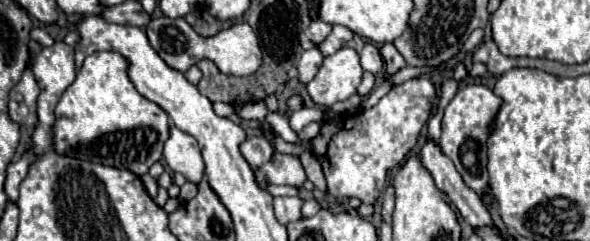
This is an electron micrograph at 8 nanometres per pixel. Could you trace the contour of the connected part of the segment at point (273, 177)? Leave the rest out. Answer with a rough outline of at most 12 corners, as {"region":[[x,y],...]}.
{"region":[[274,150],[272,160],[254,170],[260,188],[302,186],[300,160]]}

